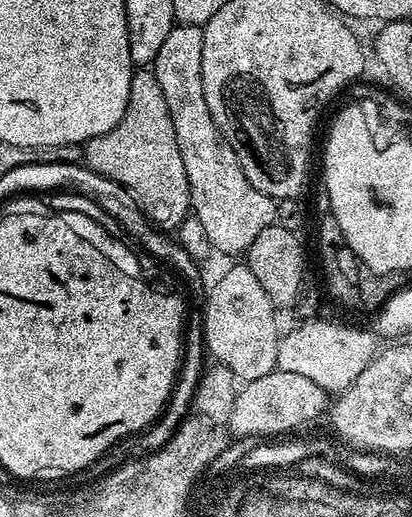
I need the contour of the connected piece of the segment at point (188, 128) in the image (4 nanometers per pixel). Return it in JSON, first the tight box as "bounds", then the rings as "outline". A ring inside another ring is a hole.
{"bounds":[152,24,278,255],"outline":[[[175,24],[174,29],[168,31],[168,39],[164,39],[160,55],[156,55],[152,68],[160,83],[160,91],[164,91],[164,99],[172,115],[172,127],[176,127],[176,144],[180,147],[180,159],[184,159],[184,175],[188,175],[192,216],[200,219],[201,225],[204,226],[204,235],[208,235],[210,248],[218,248],[231,255],[242,255],[252,247],[256,235],[260,235],[264,227],[275,224],[278,201],[264,195],[264,191],[256,191],[256,187],[248,183],[248,175],[244,175],[244,167],[240,167],[236,151],[232,151],[232,147],[216,127],[208,111],[208,103],[204,103],[204,79],[200,75],[202,56],[204,56],[202,26]]]}

